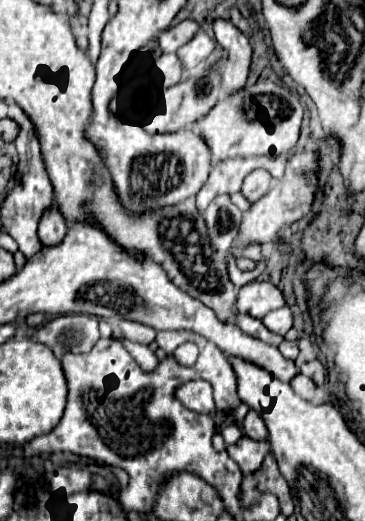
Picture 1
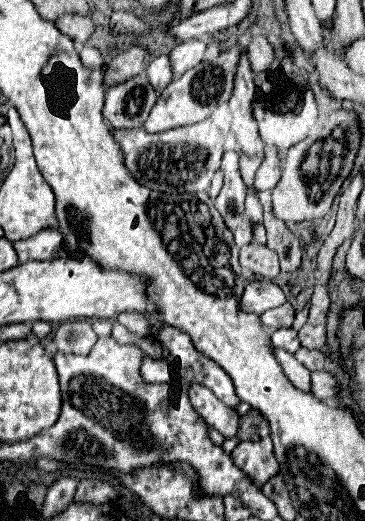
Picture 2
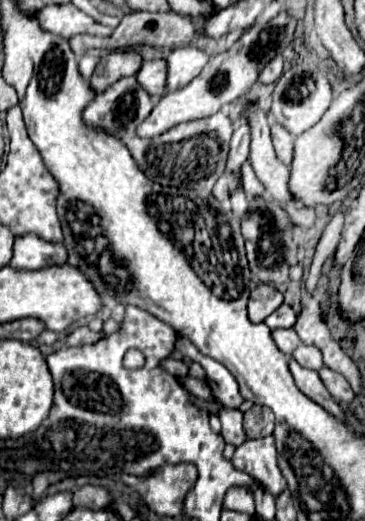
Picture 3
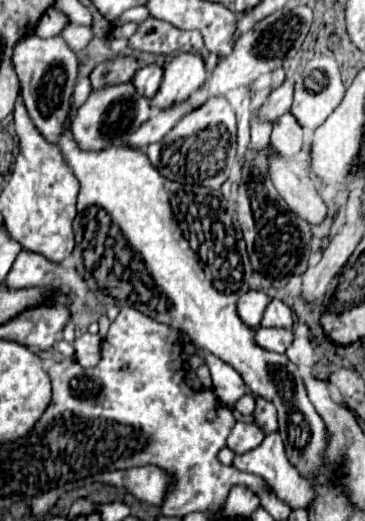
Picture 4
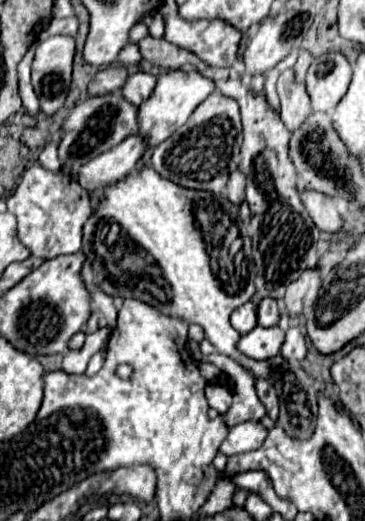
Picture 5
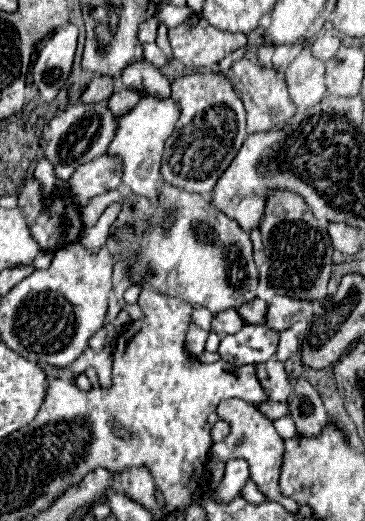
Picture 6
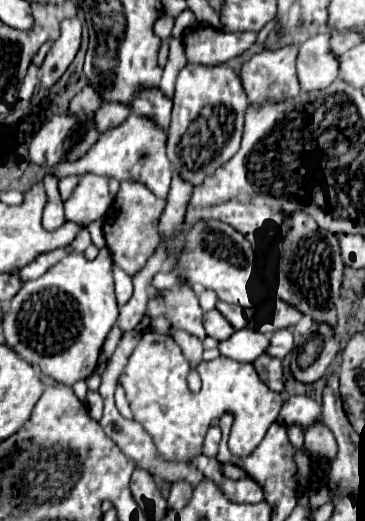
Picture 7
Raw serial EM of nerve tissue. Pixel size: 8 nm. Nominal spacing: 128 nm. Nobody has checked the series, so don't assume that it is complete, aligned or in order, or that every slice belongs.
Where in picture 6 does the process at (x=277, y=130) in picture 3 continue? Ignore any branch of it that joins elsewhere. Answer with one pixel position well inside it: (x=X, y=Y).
(x=304, y=79)

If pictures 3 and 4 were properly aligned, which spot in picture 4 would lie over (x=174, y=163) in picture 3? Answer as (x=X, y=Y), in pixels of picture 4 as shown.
(x=177, y=161)

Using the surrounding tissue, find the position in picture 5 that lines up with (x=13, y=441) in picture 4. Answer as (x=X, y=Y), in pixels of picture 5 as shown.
(x=12, y=440)

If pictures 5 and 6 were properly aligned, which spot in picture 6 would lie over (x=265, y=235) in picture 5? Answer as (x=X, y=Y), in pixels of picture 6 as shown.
(x=267, y=237)

